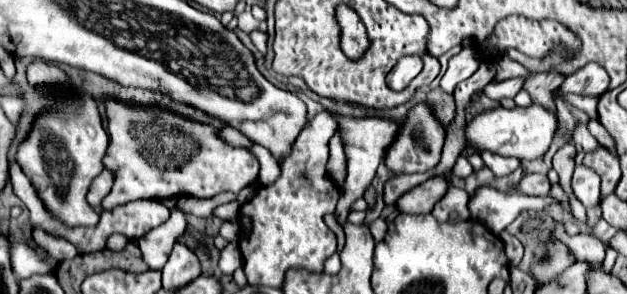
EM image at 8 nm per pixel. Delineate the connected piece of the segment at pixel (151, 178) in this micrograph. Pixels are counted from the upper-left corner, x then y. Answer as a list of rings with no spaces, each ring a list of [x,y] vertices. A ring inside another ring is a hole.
[[[105,99],[109,147],[103,167],[113,173],[113,189],[101,207],[111,211],[137,199],[171,199],[195,197],[211,199],[223,191],[239,193],[259,175],[257,157],[243,149],[231,147],[217,137],[217,129],[189,121],[163,107],[127,105],[117,99]],[[189,139],[193,139],[193,155],[189,155]]]

